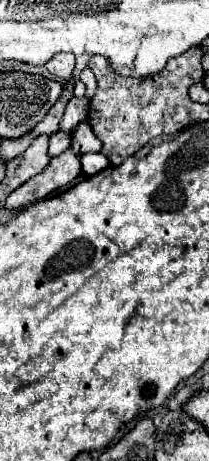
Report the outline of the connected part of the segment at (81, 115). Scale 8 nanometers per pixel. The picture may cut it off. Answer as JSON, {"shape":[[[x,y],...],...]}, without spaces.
{"shape":[[[72,97],[66,105],[66,113],[62,117],[62,123],[60,123],[60,129],[64,131],[72,131],[78,123],[84,123],[86,121],[86,109],[88,109],[88,101],[86,99],[78,99],[78,97]]]}

